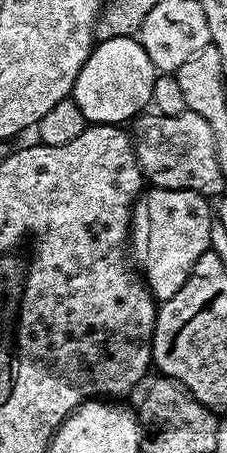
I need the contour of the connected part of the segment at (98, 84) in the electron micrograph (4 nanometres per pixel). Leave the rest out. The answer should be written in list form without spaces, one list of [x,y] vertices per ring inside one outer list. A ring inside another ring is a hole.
[[[134,37],[99,42],[75,81],[73,97],[91,124],[127,124],[151,106],[157,71],[145,48]]]

